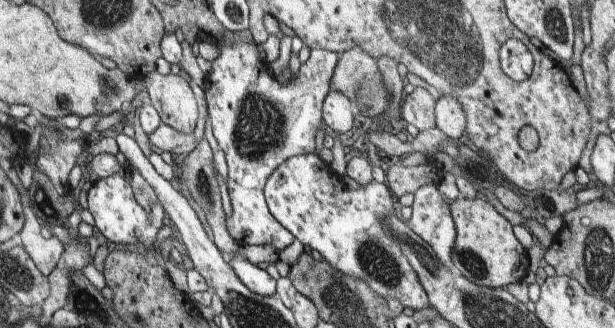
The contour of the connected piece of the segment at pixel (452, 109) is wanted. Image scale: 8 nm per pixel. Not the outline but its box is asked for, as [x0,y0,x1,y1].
[435,96,467,142]

